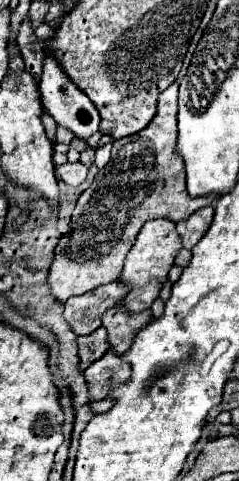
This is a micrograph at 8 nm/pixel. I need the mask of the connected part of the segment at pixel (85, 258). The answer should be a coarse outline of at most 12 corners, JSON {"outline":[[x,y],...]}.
{"outline":[[178,82],[78,198],[50,290],[120,276],[144,222],[184,220]]}

